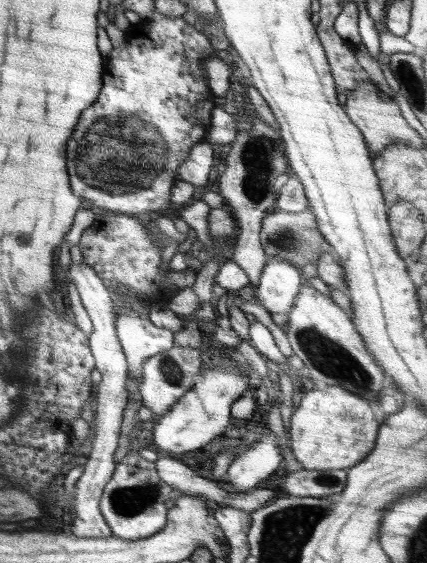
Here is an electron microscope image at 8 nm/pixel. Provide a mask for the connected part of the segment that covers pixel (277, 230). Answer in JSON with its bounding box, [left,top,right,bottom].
[260,207,332,268]

